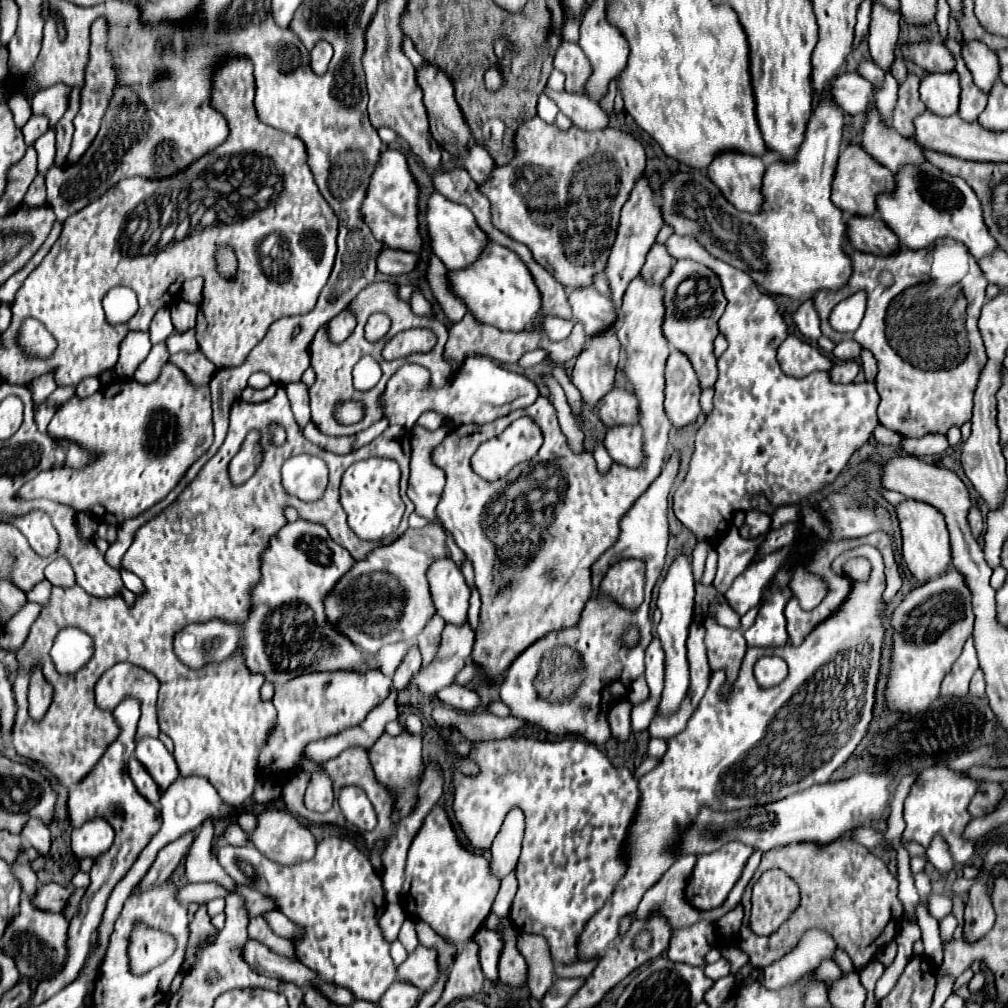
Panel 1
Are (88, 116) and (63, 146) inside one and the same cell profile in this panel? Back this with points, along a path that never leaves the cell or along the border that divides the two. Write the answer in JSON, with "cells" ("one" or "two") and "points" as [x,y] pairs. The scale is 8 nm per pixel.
{"cells":"two","points":[[66,164],[66,157],[69,155],[72,146],[73,134],[75,131],[74,119],[77,117],[78,111],[81,107],[81,91]]}

